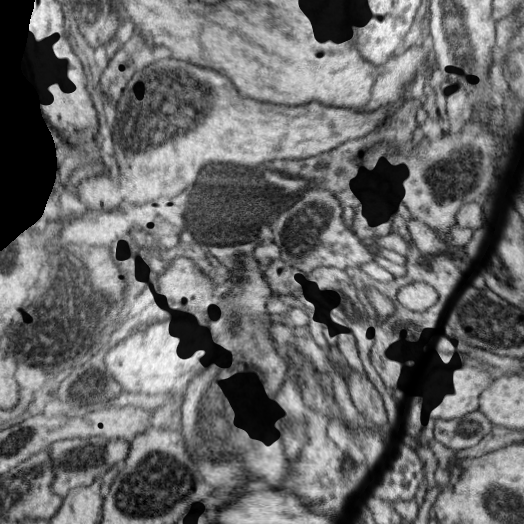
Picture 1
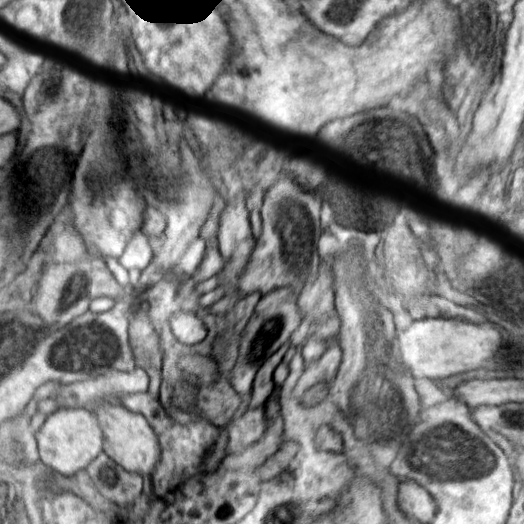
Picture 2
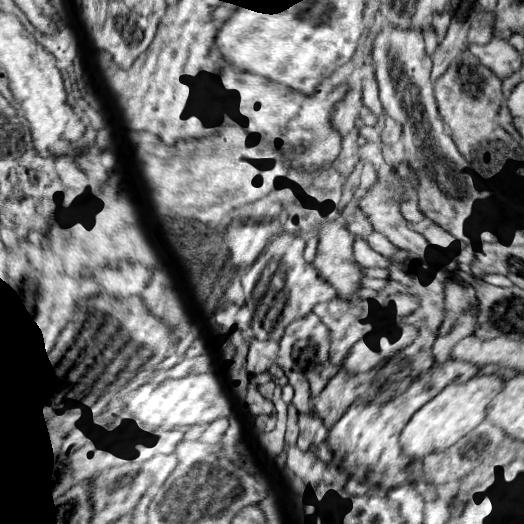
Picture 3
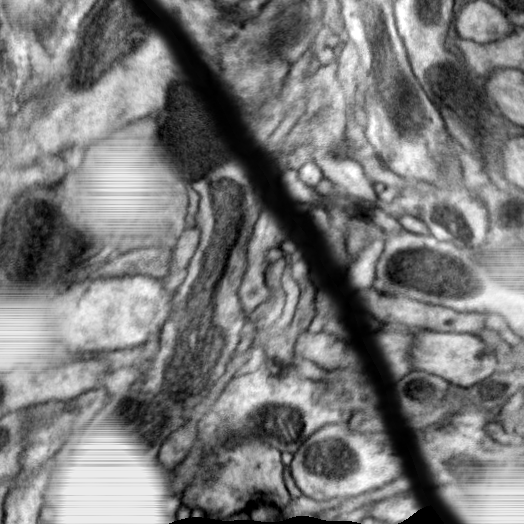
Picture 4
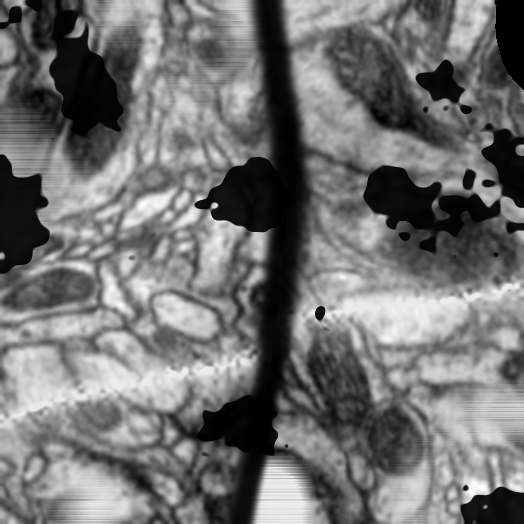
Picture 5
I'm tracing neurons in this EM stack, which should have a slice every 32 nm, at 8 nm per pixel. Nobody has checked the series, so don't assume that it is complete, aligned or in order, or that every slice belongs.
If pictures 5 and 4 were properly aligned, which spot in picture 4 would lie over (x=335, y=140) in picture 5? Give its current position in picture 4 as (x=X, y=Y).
(x=129, y=105)

